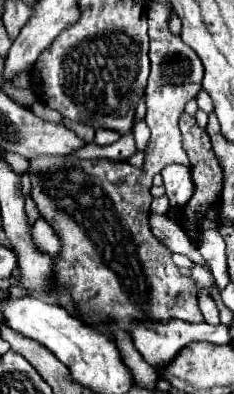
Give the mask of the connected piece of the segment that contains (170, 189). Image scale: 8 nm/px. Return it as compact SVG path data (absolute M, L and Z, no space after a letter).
M168 165L162 171L166 195L170 199L172 207L182 207L190 201L188 195L192 195L194 185L190 183L190 171L184 165Z

